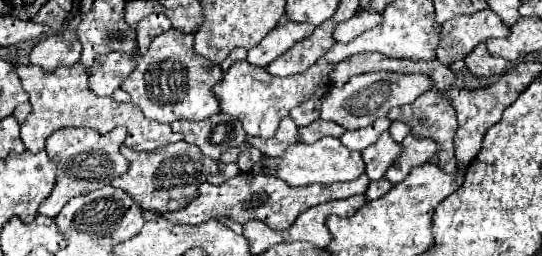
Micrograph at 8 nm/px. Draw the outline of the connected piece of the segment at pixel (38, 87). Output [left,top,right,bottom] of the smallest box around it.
[17,63,183,153]

